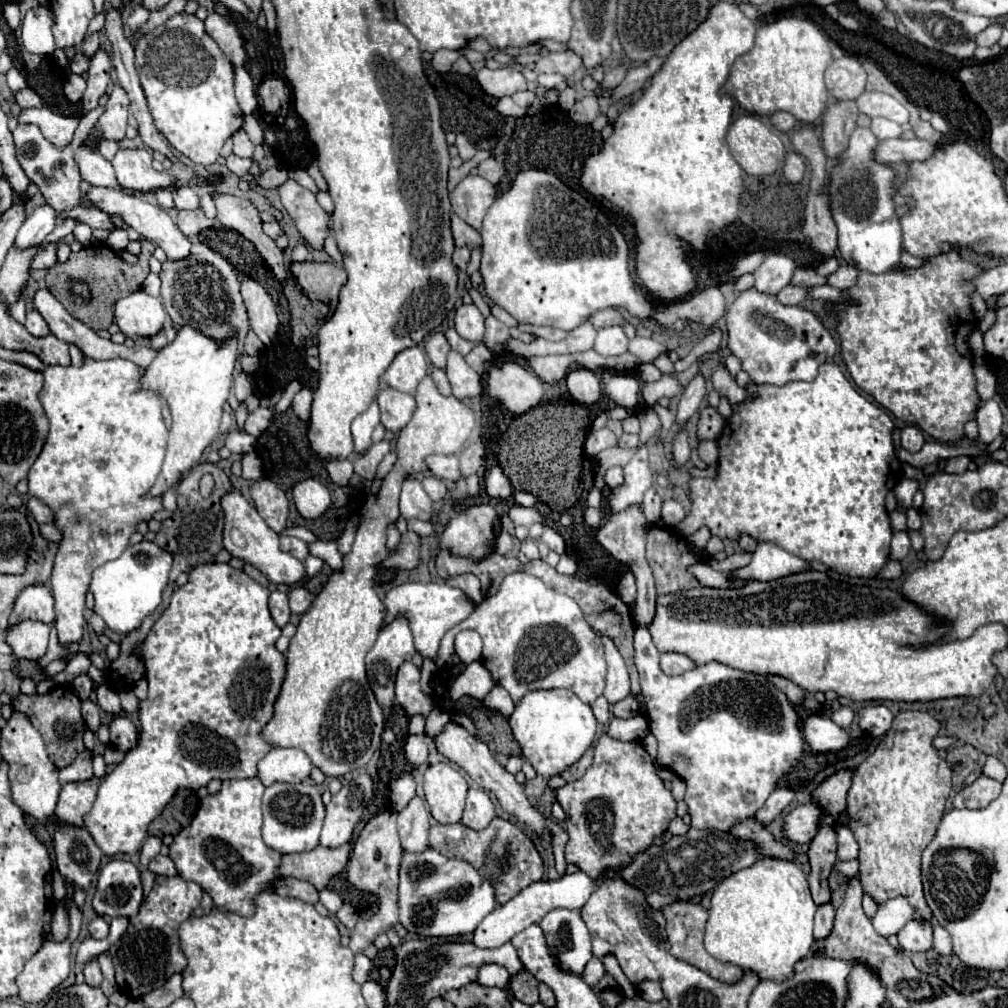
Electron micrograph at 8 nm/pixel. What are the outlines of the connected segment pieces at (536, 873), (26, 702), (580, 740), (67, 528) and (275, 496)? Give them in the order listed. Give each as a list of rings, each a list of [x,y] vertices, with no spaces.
[[[493,818],[489,828],[481,830],[481,832],[471,830],[461,822],[449,824],[449,826],[433,824],[429,830],[429,844],[431,844],[431,848],[445,854],[447,858],[459,858],[459,860],[471,862],[479,870],[479,874],[483,874],[487,880],[493,882],[499,904],[509,902],[523,888],[527,888],[533,882],[539,882],[545,872],[543,860],[541,860],[535,844],[531,842],[531,838],[521,828],[517,828],[515,824],[511,824],[509,820],[503,820],[503,818]]]
[[[65,686],[65,688],[55,688],[45,696],[25,696],[25,694],[17,694],[11,702],[13,710],[21,710],[31,722],[33,726],[37,726],[37,730],[41,732],[49,758],[57,768],[65,768],[69,766],[77,754],[81,754],[81,750],[85,750],[83,746],[83,734],[85,734],[85,720],[81,716],[81,700],[77,698],[77,694]]]
[[[533,690],[525,694],[509,716],[509,724],[525,760],[531,762],[537,774],[547,778],[561,774],[565,768],[575,764],[591,746],[597,732],[591,706],[581,702],[571,690]]]
[[[85,358],[85,364],[83,366],[47,366],[43,370],[43,376],[45,376],[45,388],[43,388],[43,394],[41,394],[41,404],[45,408],[45,414],[49,418],[49,436],[47,436],[47,442],[37,458],[37,462],[31,466],[29,470],[29,494],[31,496],[37,496],[41,498],[53,512],[55,512],[55,526],[63,532],[63,540],[59,542],[59,552],[55,556],[55,568],[53,568],[53,576],[51,576],[51,592],[53,592],[53,598],[55,598],[55,630],[57,630],[57,636],[59,636],[59,644],[61,646],[67,646],[67,644],[75,644],[81,640],[83,636],[83,624],[85,624],[85,592],[89,588],[89,582],[91,582],[91,572],[95,570],[95,566],[103,566],[105,562],[113,560],[113,558],[119,558],[121,552],[127,548],[127,542],[129,542],[129,536],[135,532],[135,526],[139,520],[151,520],[153,518],[153,512],[159,512],[163,506],[161,506],[161,498],[147,498],[147,490],[153,486],[161,466],[163,466],[163,456],[165,456],[165,446],[167,446],[167,426],[165,426],[165,420],[161,416],[161,400],[157,394],[153,392],[145,392],[141,390],[141,384],[139,384],[139,376],[141,376],[141,368],[135,366],[133,362],[129,360],[91,360],[91,358]]]
[[[259,478],[251,486],[249,492],[255,502],[257,512],[267,522],[267,526],[275,532],[281,532],[285,528],[285,522],[289,516],[289,500],[287,500],[285,492],[267,478]]]

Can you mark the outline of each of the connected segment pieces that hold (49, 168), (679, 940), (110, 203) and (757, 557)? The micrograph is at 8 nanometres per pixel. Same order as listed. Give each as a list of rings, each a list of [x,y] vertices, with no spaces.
[[[21,124],[13,130],[15,138],[15,148],[17,148],[17,158],[31,182],[37,182],[41,194],[45,196],[47,204],[51,204],[55,210],[71,210],[73,206],[81,204],[81,190],[79,190],[79,168],[73,162],[73,154],[77,144],[81,142],[71,142],[65,150],[57,150],[37,126],[33,124]]]
[[[675,902],[669,904],[661,910],[667,918],[667,936],[671,942],[671,954],[703,972],[707,972],[711,978],[717,978],[725,984],[733,984],[739,982],[743,978],[743,970],[733,966],[733,964],[723,964],[719,960],[715,960],[703,946],[703,932],[705,932],[705,922],[709,920],[709,912],[701,906],[701,904],[687,904],[687,902]]]
[[[91,186],[89,192],[85,194],[85,198],[93,206],[97,206],[99,210],[103,210],[103,212],[107,212],[111,216],[119,216],[129,228],[137,230],[149,242],[155,242],[157,246],[161,246],[165,250],[165,254],[167,254],[169,260],[183,260],[185,256],[189,256],[189,250],[191,250],[193,242],[181,234],[181,230],[177,228],[177,224],[173,222],[173,218],[169,216],[167,210],[163,210],[163,208],[159,208],[155,204],[149,204],[143,198],[139,198],[133,192],[123,190],[123,188],[109,190],[105,186]]]
[[[759,544],[753,552],[753,560],[749,562],[749,566],[729,572],[729,578],[743,582],[771,582],[789,574],[799,574],[801,570],[811,570],[807,560],[793,556],[775,544]]]

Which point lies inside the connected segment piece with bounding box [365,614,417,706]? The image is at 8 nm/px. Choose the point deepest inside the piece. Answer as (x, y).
(394, 646)

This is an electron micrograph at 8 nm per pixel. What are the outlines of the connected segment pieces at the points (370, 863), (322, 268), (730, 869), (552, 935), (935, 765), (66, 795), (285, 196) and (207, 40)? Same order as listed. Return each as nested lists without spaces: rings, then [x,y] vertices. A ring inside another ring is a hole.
[[[381,812],[375,818],[371,818],[365,828],[361,830],[349,864],[347,864],[347,878],[349,882],[369,894],[375,894],[379,898],[379,912],[370,919],[360,918],[351,932],[349,948],[357,954],[363,952],[377,934],[387,932],[387,928],[395,926],[399,922],[399,906],[397,906],[397,874],[399,874],[399,862],[401,862],[401,842],[395,828],[395,812]]]
[[[291,262],[289,270],[309,300],[321,300],[329,306],[331,312],[335,310],[339,290],[347,282],[347,274],[343,268],[335,264]]]
[[[691,828],[685,836],[673,836],[663,846],[651,846],[647,852],[639,854],[621,874],[631,886],[641,888],[647,894],[659,892],[689,898],[699,892],[709,892],[729,874],[751,866],[759,858],[761,854],[751,842],[743,842],[731,834],[721,834],[715,830]]]
[[[551,910],[539,922],[549,952],[557,960],[559,968],[577,976],[583,976],[587,962],[591,960],[591,938],[585,922],[581,922],[579,910]]]
[[[901,712],[893,720],[887,736],[879,742],[877,750],[853,772],[853,784],[847,794],[847,810],[851,816],[849,828],[861,848],[859,880],[863,884],[863,892],[869,894],[877,904],[905,894],[905,898],[909,898],[909,904],[917,910],[917,918],[913,920],[919,922],[931,920],[931,910],[923,898],[921,886],[921,854],[935,834],[935,826],[943,816],[945,802],[951,792],[951,770],[931,746],[937,730],[939,722],[927,712]]]
[[[93,778],[89,782],[65,784],[61,788],[59,802],[55,808],[55,820],[51,820],[49,826],[53,830],[57,826],[83,826],[83,816],[91,810],[99,784],[99,778]]]
[[[287,180],[277,192],[279,192],[281,202],[283,202],[285,210],[289,212],[297,232],[305,238],[305,242],[311,248],[323,250],[325,238],[329,236],[329,226],[333,224],[331,214],[327,214],[319,206],[313,192],[299,186],[295,180]]]
[[[175,14],[163,26],[141,36],[135,44],[135,66],[141,78],[141,86],[147,98],[149,112],[155,120],[157,130],[167,142],[191,158],[195,164],[209,166],[219,158],[223,142],[233,136],[243,124],[243,112],[233,94],[233,68],[227,56],[221,52],[217,42],[205,34],[203,22],[193,14]]]

